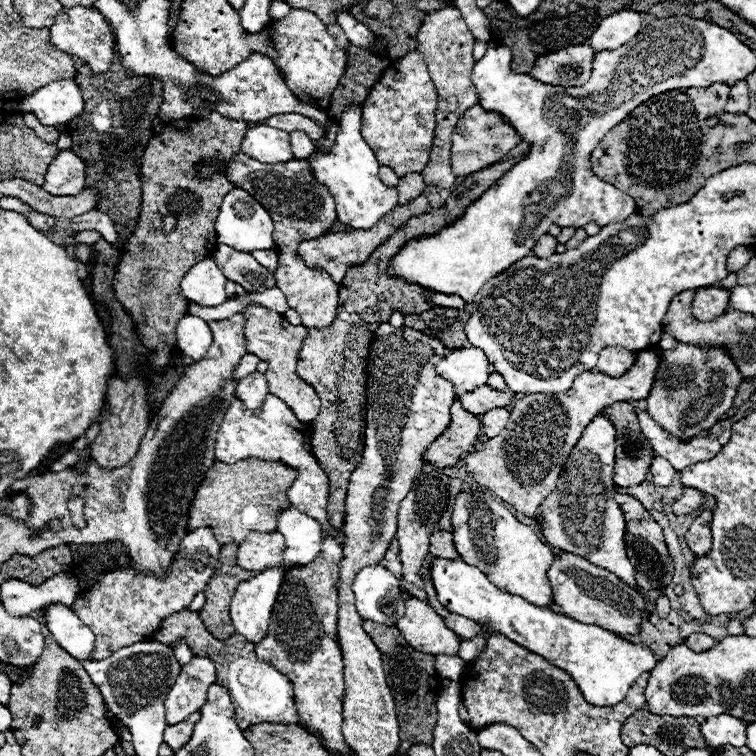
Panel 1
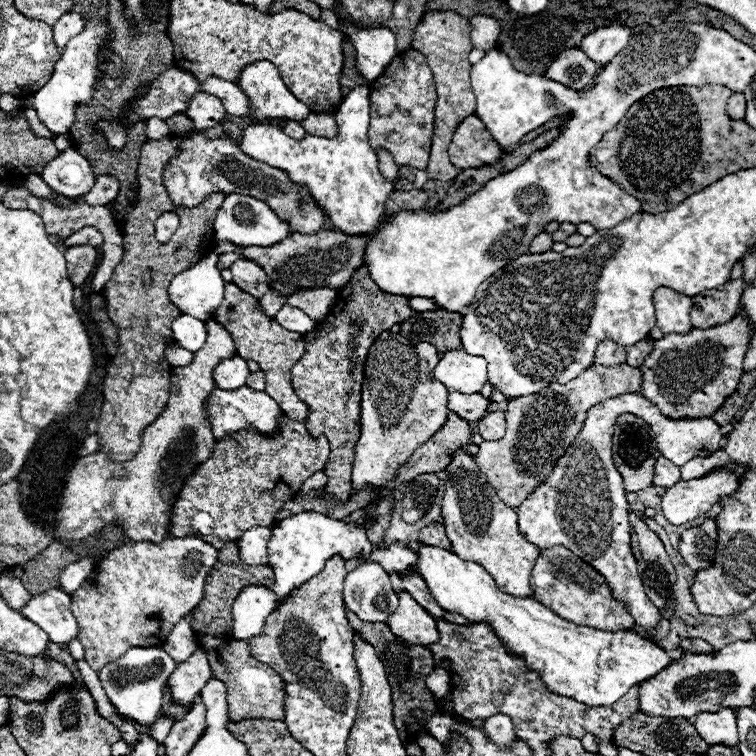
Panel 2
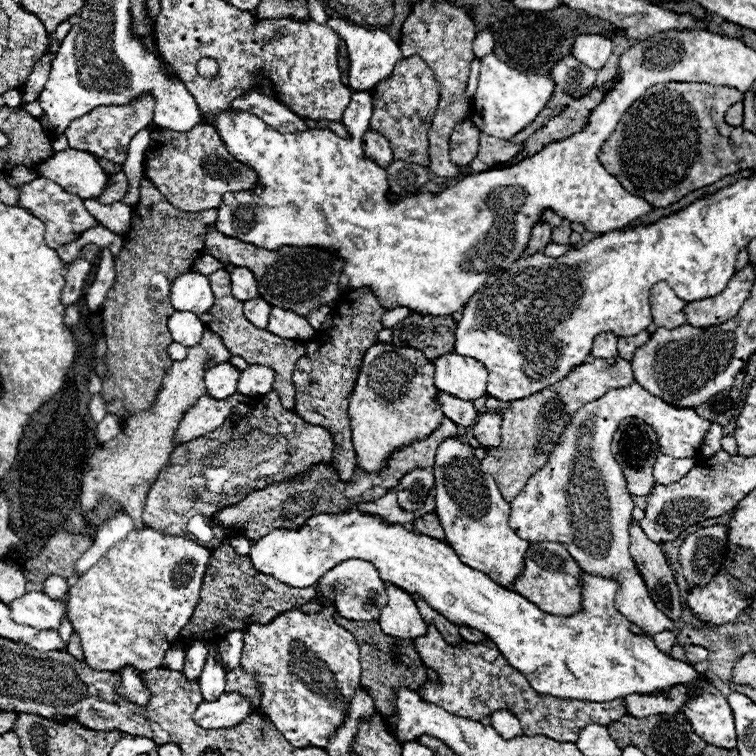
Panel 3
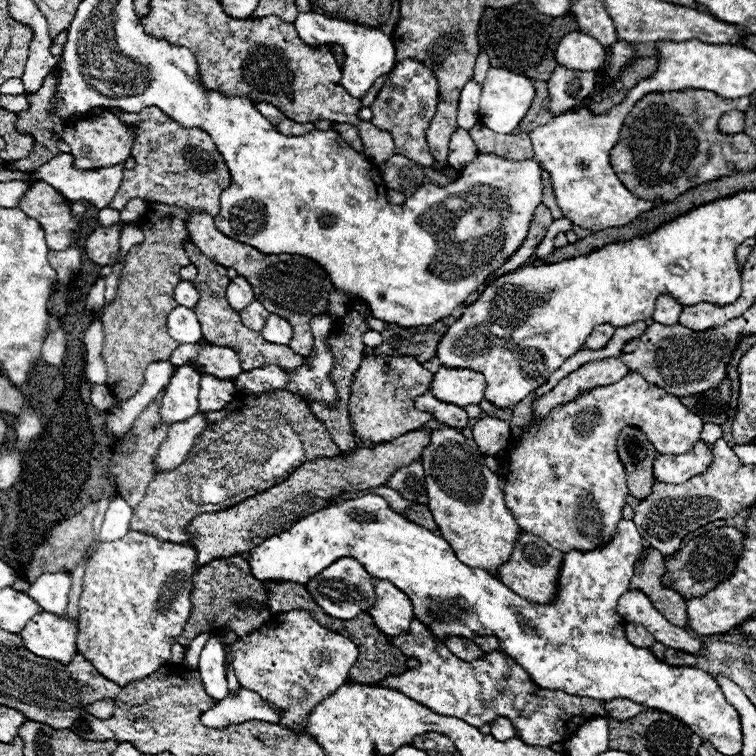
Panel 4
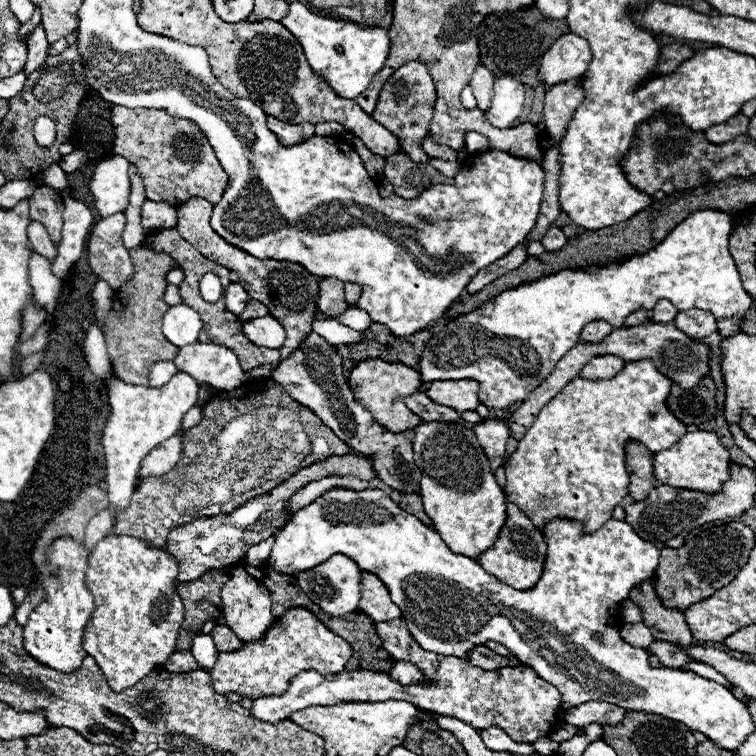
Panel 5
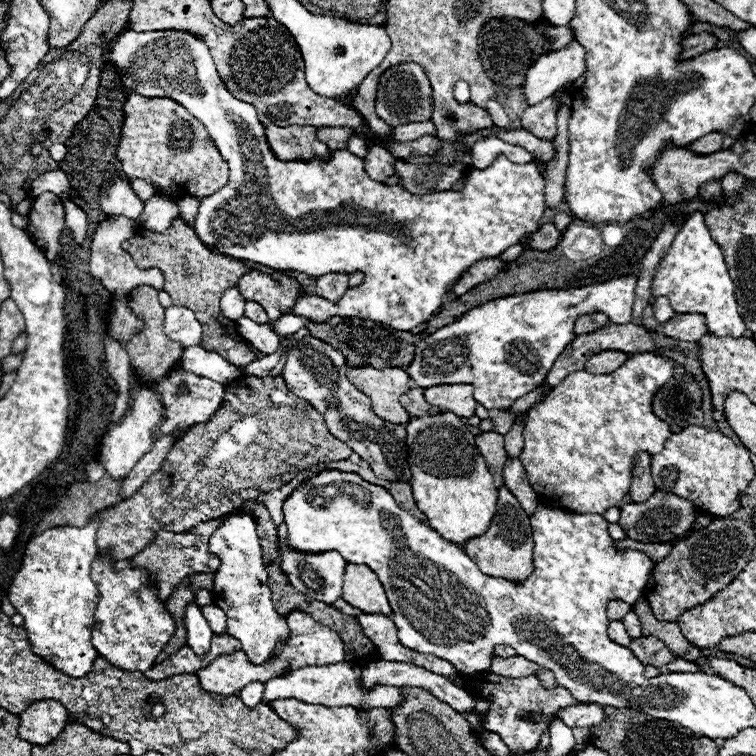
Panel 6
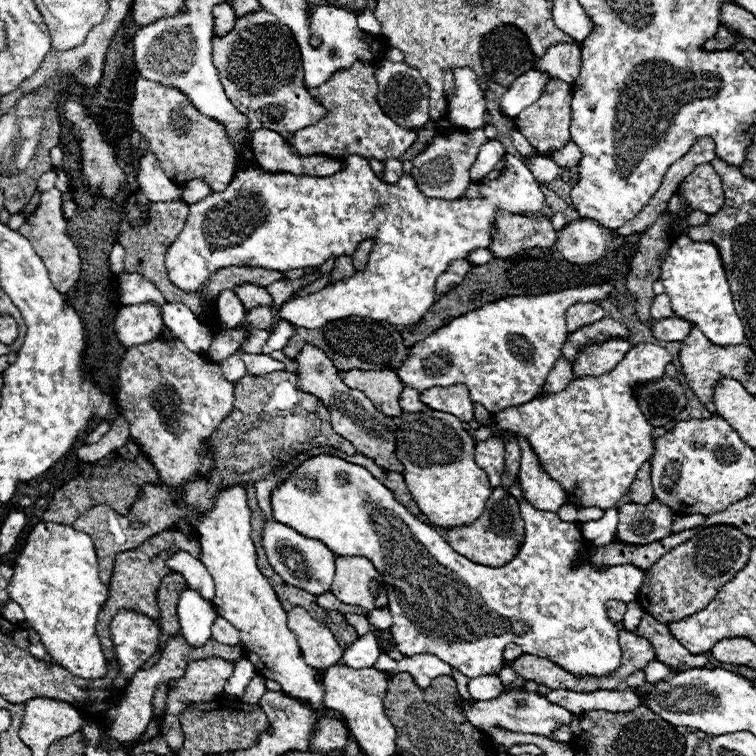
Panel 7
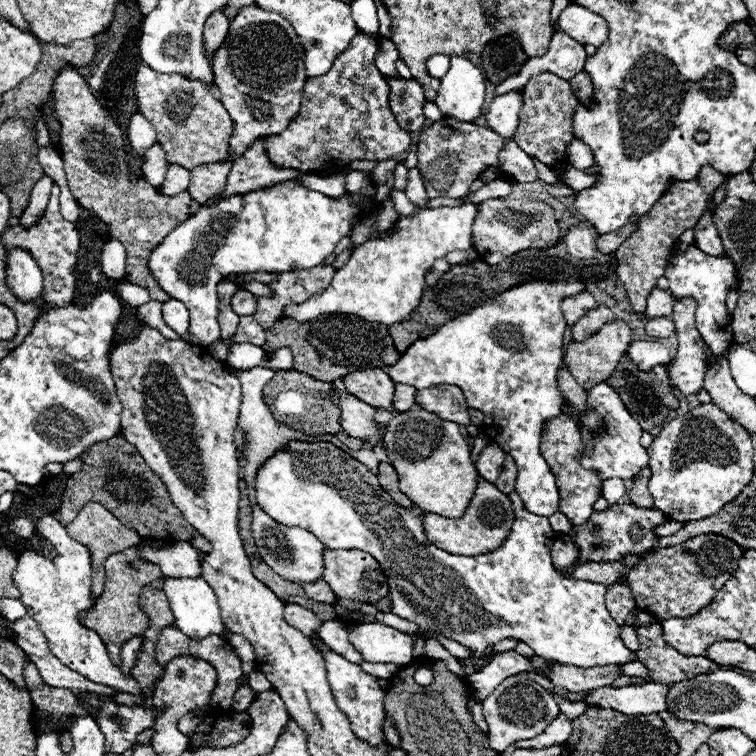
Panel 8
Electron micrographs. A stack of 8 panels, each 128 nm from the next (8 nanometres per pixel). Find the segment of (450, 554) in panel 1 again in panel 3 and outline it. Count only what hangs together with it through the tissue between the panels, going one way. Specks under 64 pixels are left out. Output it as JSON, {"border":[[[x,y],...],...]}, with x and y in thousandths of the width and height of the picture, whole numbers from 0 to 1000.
{"border":[[[566,677],[558,685],[548,688],[548,701],[558,704],[558,706],[566,706],[566,709],[574,709],[579,714],[587,714],[587,701],[585,701],[585,696],[579,690],[579,683],[574,677]]]}

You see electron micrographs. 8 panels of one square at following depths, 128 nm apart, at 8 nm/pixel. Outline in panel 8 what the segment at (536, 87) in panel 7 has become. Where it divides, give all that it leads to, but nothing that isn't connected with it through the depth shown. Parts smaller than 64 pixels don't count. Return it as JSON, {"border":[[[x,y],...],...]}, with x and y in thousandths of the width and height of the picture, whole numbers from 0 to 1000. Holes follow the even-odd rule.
{"border":[[[675,122],[669,127],[659,127],[643,143],[643,161],[651,172],[664,180],[677,180],[685,167],[685,148],[690,143],[690,122]],[[672,188],[669,196],[661,201],[661,222],[683,241],[712,238],[712,228],[704,209],[693,198],[688,198],[680,188]]]}

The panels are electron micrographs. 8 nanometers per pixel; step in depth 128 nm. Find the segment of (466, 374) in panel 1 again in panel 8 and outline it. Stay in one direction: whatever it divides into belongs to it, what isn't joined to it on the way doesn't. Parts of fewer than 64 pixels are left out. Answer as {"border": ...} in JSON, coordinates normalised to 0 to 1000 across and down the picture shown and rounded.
{"border":[[[569,511],[561,516],[550,516],[550,534],[571,548],[577,548],[582,556],[595,556],[608,563],[622,561],[619,537],[614,529],[614,521],[606,511]]]}

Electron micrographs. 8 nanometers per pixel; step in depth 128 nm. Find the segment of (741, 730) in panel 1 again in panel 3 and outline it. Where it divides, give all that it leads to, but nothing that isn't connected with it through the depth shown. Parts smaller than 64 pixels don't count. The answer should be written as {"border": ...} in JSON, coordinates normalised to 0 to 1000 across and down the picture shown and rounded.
{"border":[[[931,905],[929,915],[923,921],[918,918],[913,929],[905,931],[902,942],[913,952],[918,968],[923,968],[934,984],[944,984],[947,989],[971,989],[971,944],[950,910]]]}

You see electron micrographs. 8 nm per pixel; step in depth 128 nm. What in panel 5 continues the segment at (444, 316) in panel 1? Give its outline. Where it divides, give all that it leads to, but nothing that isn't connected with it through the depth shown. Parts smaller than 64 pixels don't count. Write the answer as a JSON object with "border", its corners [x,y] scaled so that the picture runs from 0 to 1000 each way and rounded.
{"border":[[[492,429],[487,437],[479,439],[479,452],[463,458],[463,471],[471,479],[503,474],[516,481],[532,479],[537,484],[550,484],[569,444],[571,442],[566,437],[556,437],[542,444],[521,444],[511,431]]]}

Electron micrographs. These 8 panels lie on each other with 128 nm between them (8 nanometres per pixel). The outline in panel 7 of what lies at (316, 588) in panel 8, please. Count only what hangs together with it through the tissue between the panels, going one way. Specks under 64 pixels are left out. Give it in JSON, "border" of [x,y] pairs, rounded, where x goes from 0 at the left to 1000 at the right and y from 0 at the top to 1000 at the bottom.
{"border":[[[431,783],[431,786],[423,786],[423,788],[415,788],[415,794],[426,802],[426,804],[439,804],[439,807],[447,807],[447,810],[452,810],[452,812],[458,812],[458,810],[471,810],[471,812],[484,812],[484,807],[481,804],[476,804],[476,802],[466,802],[466,799],[455,799],[455,796],[450,796],[442,786],[437,786],[437,783]]]}

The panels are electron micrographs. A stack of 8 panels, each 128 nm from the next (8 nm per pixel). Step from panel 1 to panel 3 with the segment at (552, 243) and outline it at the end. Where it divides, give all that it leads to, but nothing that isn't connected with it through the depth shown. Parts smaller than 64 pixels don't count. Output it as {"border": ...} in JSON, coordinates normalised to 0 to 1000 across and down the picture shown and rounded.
{"border":[[[714,291],[706,296],[704,302],[704,312],[701,312],[701,325],[693,331],[693,339],[704,339],[709,336],[712,331],[717,331],[722,323],[728,323],[728,310],[730,310],[730,302]]]}

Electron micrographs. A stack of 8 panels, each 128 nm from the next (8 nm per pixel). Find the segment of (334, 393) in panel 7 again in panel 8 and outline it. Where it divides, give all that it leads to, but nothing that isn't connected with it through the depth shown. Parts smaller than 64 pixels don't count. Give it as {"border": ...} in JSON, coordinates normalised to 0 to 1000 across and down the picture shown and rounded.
{"border":[[[444,519],[439,524],[439,529],[444,529],[444,534],[452,542],[452,566],[458,574],[468,577],[468,579],[479,579],[487,587],[500,587],[503,585],[503,574],[505,574],[505,563],[495,561],[495,540],[487,537],[484,532],[474,529],[466,521],[458,519]]]}

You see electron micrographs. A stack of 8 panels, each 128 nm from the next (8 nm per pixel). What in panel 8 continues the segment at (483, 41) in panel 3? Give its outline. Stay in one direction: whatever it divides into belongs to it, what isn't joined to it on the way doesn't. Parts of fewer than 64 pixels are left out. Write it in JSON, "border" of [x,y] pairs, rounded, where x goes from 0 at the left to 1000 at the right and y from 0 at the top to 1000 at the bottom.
{"border":[[[704,209],[706,212],[706,220],[712,222],[712,235],[717,238],[717,241],[722,241],[722,243],[738,243],[738,233],[728,225],[728,222],[722,222],[722,220],[717,220],[717,214],[712,214],[709,209]]]}

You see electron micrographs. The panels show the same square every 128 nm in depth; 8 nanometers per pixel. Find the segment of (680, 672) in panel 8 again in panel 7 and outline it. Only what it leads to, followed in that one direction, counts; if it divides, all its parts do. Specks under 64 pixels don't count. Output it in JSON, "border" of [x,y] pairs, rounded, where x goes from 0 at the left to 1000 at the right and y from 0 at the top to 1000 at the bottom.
{"border":[[[857,812],[849,815],[849,823],[844,825],[841,839],[862,852],[868,873],[888,884],[889,888],[903,889],[913,884],[931,884],[937,878],[937,870],[931,865],[907,862],[907,857],[889,844],[889,839],[884,836],[884,828],[865,820]]]}

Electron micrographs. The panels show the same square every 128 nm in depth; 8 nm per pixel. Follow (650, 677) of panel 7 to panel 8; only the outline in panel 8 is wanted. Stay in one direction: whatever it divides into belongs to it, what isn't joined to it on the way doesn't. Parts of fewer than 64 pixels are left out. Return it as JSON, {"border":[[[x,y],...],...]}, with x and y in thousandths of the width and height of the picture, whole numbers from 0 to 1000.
{"border":[[[833,876],[833,878],[820,881],[820,892],[823,894],[854,894],[857,886],[847,876]]]}

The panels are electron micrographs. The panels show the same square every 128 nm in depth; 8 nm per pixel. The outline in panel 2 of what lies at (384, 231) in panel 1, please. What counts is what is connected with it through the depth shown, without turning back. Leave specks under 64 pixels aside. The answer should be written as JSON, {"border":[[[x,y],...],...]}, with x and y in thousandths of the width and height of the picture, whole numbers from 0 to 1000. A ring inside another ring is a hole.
{"border":[[[542,251],[542,254],[519,254],[511,265],[511,280],[524,278],[550,278],[563,270],[566,259],[558,251]],[[423,304],[418,310],[386,310],[384,315],[368,320],[362,325],[354,325],[354,328],[344,328],[344,325],[315,328],[304,320],[283,320],[280,333],[286,333],[286,336],[315,333],[323,341],[339,347],[352,360],[354,378],[362,381],[370,392],[381,394],[389,386],[407,384],[407,381],[434,378],[439,384],[450,384],[463,370],[468,357],[479,352],[481,328],[484,328],[484,315],[458,312],[452,307]]]}

